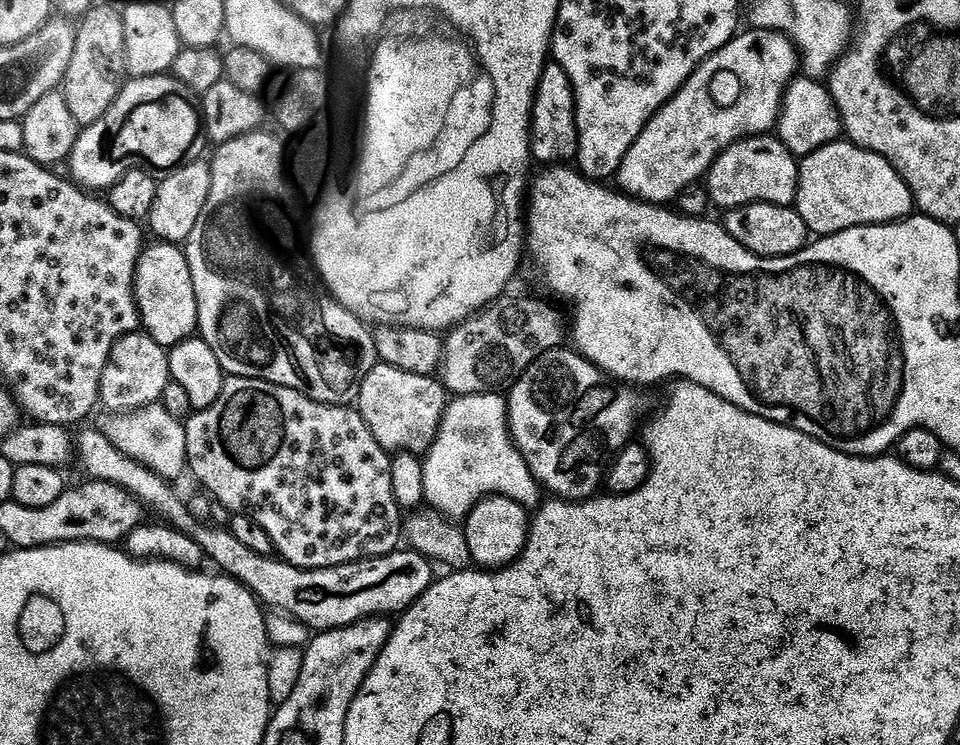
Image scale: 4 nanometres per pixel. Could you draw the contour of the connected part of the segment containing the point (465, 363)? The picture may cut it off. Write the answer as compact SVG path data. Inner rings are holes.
M505 294L479 312L472 313L467 320L463 320L447 333L444 340L444 359L438 372L445 389L453 397L495 393L515 384L534 361L561 347L565 340L566 320L560 317L556 309L548 304L539 304L536 300L515 300L512 294Z

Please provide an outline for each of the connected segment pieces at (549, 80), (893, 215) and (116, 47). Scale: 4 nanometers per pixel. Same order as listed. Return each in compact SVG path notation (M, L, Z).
M555 62L544 65L534 99L530 104L530 143L532 159L544 166L560 166L575 161L578 154L578 122L576 121L576 95L566 70Z
M827 144L822 146L822 150L803 157L799 165L798 194L794 207L802 222L806 222L809 233L817 237L833 236L842 230L861 228L867 224L890 224L913 215L912 192L908 189L908 183L898 174L898 170L886 158L865 148L859 148L857 144Z
M90 8L76 28L74 58L70 58L70 68L66 70L62 85L67 105L70 106L70 114L74 114L81 126L98 122L98 118L107 114L118 98L120 89L126 83L128 70L125 50L126 30L123 15L112 8Z

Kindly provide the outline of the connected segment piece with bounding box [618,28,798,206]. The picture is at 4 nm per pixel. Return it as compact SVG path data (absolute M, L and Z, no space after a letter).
M761 28L747 31L741 31L722 50L705 60L679 92L649 120L634 146L630 146L618 173L619 187L629 196L646 200L649 204L667 205L672 202L668 200L686 191L699 176L701 179L716 157L730 145L750 136L771 133L777 127L784 92L798 76L798 53L781 32Z

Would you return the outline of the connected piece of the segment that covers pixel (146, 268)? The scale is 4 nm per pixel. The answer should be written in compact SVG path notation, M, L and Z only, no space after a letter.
M152 242L140 254L136 267L136 308L140 312L143 331L158 342L165 350L183 345L185 340L197 335L200 319L198 318L198 302L196 301L196 280L192 277L192 265L189 257L174 244Z

